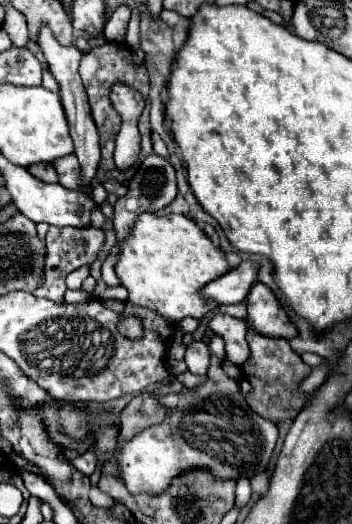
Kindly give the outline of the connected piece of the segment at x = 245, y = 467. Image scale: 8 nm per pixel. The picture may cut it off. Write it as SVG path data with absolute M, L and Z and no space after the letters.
M210 336L210 370L208 384L198 390L188 390L182 394L168 394L160 398L162 404L170 408L170 416L160 426L150 426L136 438L118 446L118 430L102 420L88 422L82 414L64 408L60 422L64 432L72 438L84 438L88 428L96 432L96 454L98 462L118 458L120 474L132 494L150 492L162 494L170 480L188 468L210 468L218 478L252 478L256 472L266 470L272 450L278 440L278 428L274 422L252 412L240 394L238 382L228 378L220 366L224 356L222 336Z

